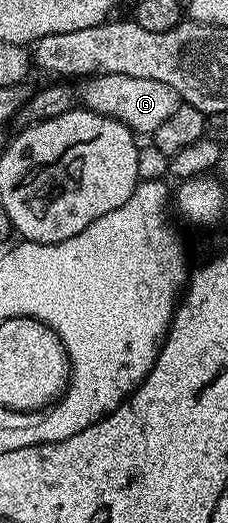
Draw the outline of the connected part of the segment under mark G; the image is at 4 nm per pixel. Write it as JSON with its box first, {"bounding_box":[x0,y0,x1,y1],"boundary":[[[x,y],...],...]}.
{"bounding_box":[77,74,181,136],"boundary":[[[96,74],[88,77],[82,84],[84,86],[78,87],[77,90],[77,98],[81,103],[82,109],[92,110],[106,118],[117,120],[130,128],[131,133],[136,136],[142,136],[142,134],[147,134],[147,136],[154,135],[155,130],[161,128],[161,124],[165,124],[165,120],[169,120],[169,116],[173,116],[173,112],[177,112],[177,108],[181,104],[179,94],[168,84],[161,84],[158,80],[117,74]]]}

